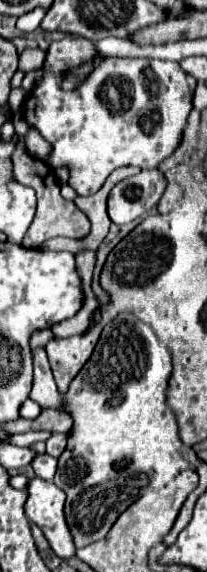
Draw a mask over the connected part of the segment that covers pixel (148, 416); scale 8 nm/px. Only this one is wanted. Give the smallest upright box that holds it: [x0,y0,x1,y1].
[29,321,189,547]

